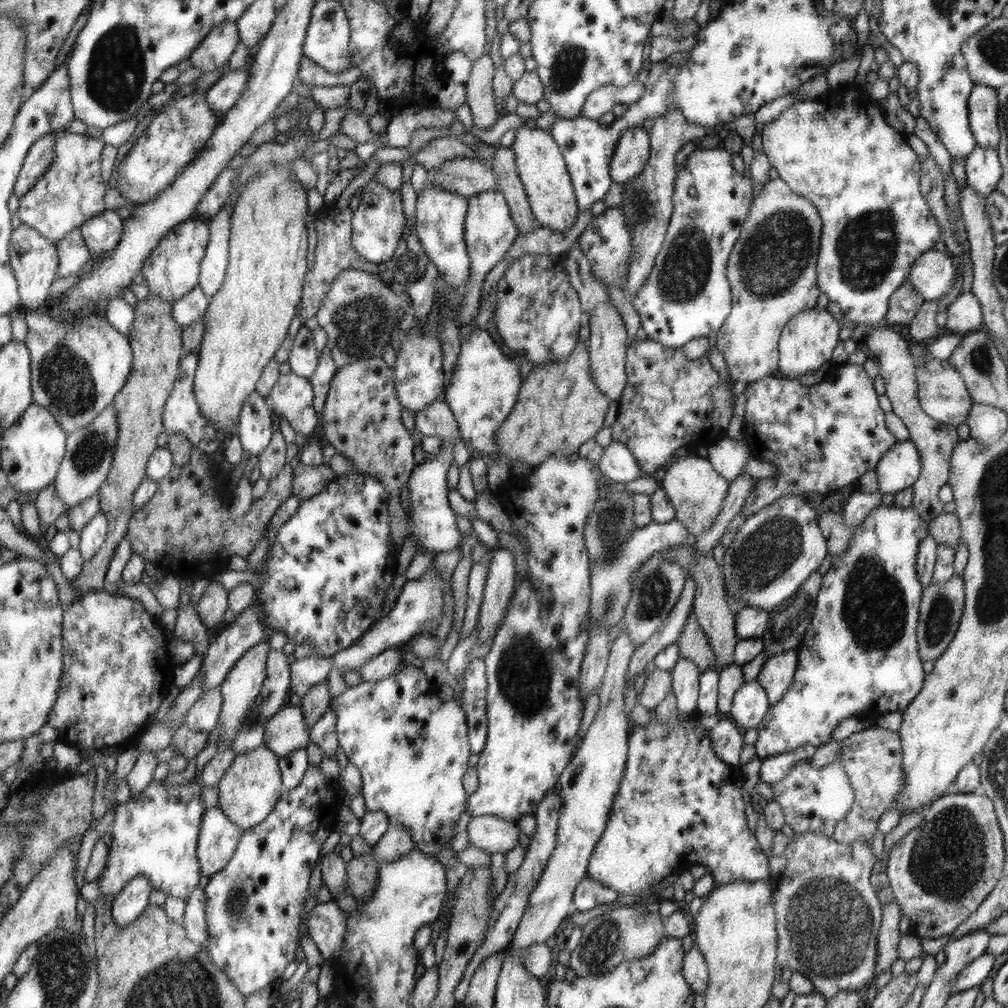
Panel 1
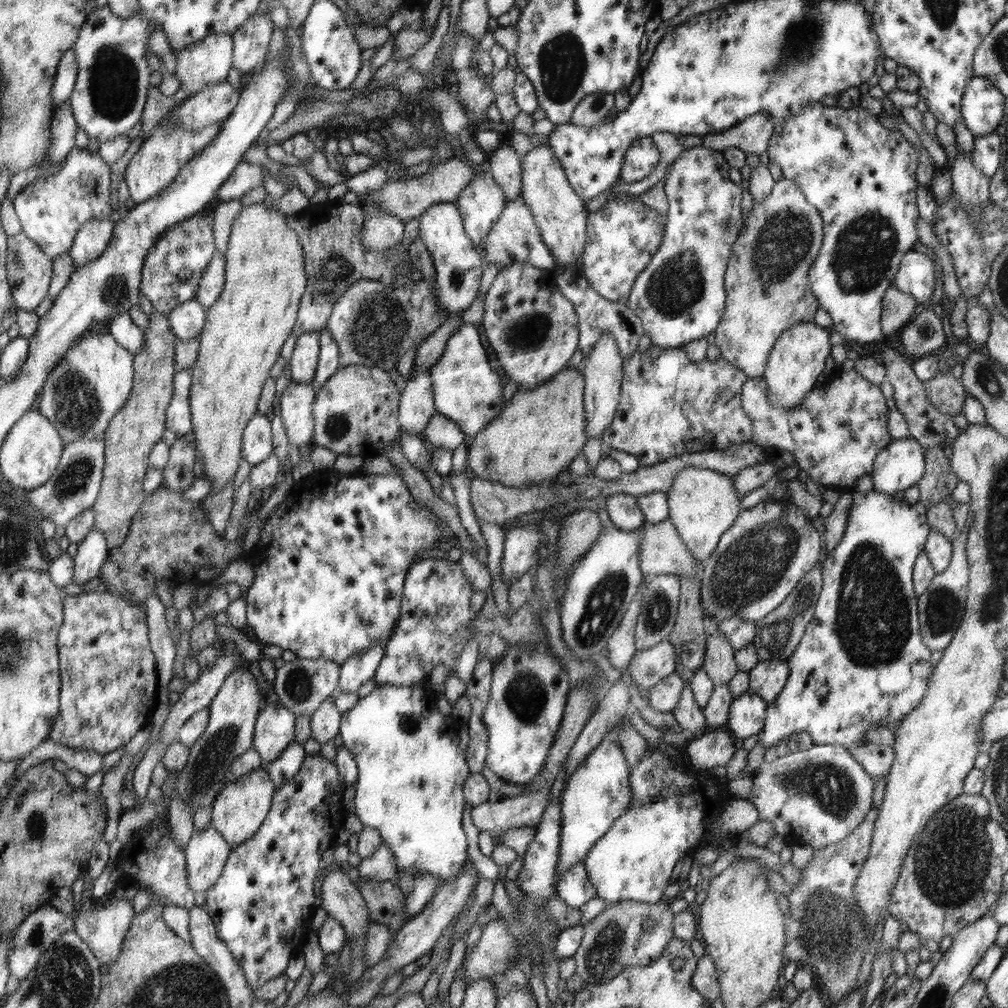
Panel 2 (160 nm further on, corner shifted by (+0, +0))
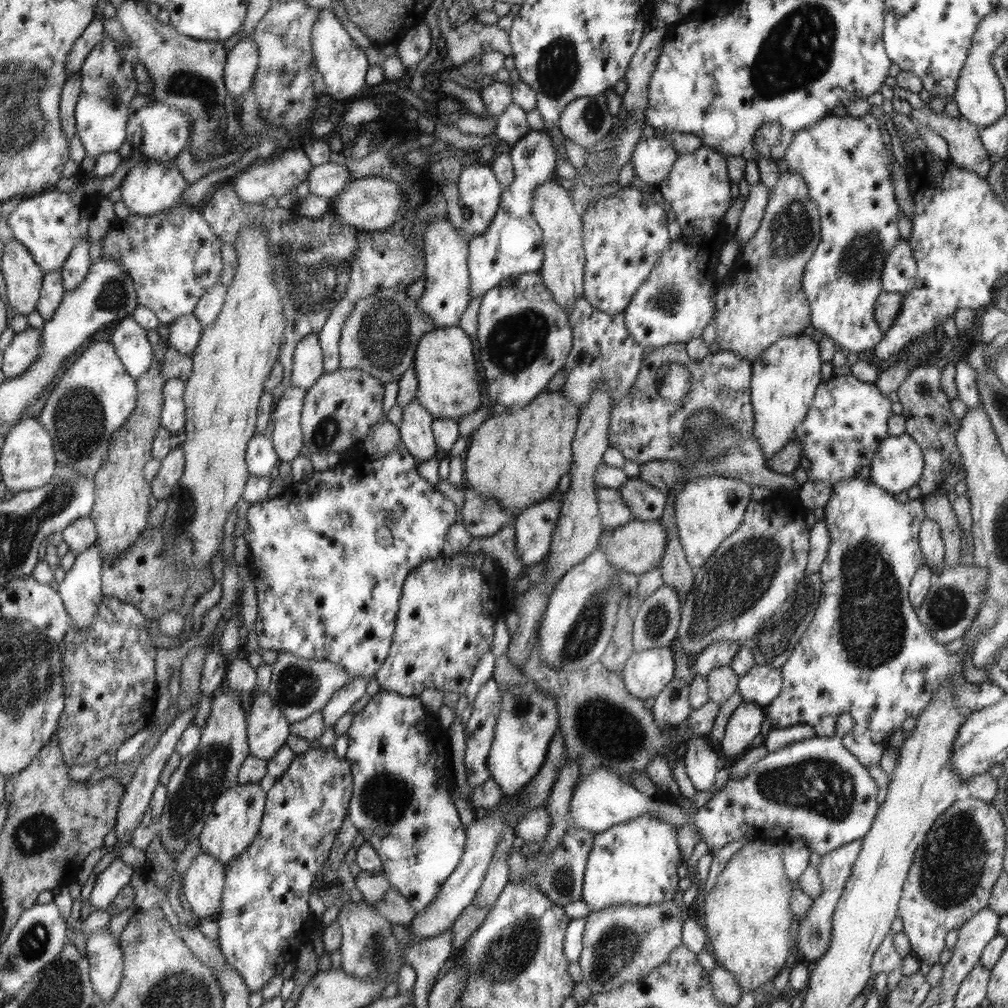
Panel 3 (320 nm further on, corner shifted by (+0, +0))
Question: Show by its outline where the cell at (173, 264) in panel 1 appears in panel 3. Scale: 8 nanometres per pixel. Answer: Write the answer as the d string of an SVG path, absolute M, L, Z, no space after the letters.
M177 206L153 216L138 216L130 213L125 219L116 220L102 237L101 257L117 258L121 268L129 273L136 285L137 306L149 308L161 324L173 323L177 318L192 314L202 295L218 284L224 266L221 248L224 242L214 232L200 210Z

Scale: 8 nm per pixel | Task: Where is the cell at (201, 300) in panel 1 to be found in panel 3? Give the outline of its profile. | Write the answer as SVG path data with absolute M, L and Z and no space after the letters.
M193 314L181 316L169 324L169 347L180 354L192 354L201 341L203 325Z

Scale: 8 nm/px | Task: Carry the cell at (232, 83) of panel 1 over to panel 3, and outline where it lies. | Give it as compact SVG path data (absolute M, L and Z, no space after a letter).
M139 95L131 104L131 115L128 118L128 140L132 150L138 150L152 160L170 161L177 154L185 151L194 134L194 120L189 120L180 109L172 109L147 95Z

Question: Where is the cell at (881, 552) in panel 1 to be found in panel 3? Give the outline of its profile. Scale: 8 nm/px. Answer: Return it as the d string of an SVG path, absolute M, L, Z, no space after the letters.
M860 476L834 483L831 489L832 494L823 506L830 550L819 571L822 577L820 602L808 629L780 668L785 678L781 695L764 709L773 728L808 725L821 737L833 737L838 716L850 714L854 727L843 736L842 742L869 769L879 764L888 748L888 734L894 728L901 728L908 716L916 718L931 703L944 681L954 680L953 698L961 712L968 715L996 704L1005 693L991 683L966 682L961 658L948 652L934 638L910 603L909 587L914 574L920 567L927 566L919 548L920 525L927 518L921 499L898 502L893 494Z

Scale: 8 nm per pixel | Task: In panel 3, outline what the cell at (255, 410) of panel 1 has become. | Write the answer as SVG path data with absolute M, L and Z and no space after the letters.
M264 432L258 435L255 434L249 440L246 456L249 461L249 471L254 476L274 475L280 463L271 437L266 436Z

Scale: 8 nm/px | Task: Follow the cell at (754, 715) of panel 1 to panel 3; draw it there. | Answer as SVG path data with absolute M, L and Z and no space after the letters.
M743 702L729 716L725 726L725 735L721 740L722 754L730 763L733 756L744 754L752 740L760 734L760 726L766 717L765 709L758 704Z

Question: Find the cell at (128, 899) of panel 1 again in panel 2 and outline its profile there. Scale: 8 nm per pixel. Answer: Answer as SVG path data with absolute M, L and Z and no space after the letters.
M114 898L109 905L93 905L90 909L85 910L74 904L74 912L73 930L78 932L78 936L82 937L82 940L85 940L85 943L93 949L103 966L114 962L121 954L122 943L133 923L134 915L137 914L132 908L132 898Z

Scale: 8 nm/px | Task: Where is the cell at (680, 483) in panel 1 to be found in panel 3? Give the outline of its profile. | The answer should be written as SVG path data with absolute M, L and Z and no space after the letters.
M709 476L676 486L674 490L677 492L674 512L677 532L680 534L686 558L698 569L744 522L745 511L752 502L752 486L746 484L746 481L730 477Z

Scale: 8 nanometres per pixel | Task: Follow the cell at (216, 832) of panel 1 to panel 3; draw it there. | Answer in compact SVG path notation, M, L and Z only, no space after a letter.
M202 850L182 875L184 894L199 918L214 916L216 920L224 894L225 866L212 853Z

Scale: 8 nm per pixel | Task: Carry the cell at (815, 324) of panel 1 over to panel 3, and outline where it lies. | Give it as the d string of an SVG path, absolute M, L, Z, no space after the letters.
M802 333L782 336L770 347L758 362L753 363L751 400L756 413L756 427L752 438L760 445L764 458L772 458L783 450L791 440L797 426L802 424L816 398L822 374L820 374L818 344Z

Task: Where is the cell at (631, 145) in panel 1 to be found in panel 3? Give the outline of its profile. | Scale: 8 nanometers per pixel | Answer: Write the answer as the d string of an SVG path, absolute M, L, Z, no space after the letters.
M656 137L642 138L634 148L630 161L634 165L635 176L656 186L668 178L680 154L670 141Z

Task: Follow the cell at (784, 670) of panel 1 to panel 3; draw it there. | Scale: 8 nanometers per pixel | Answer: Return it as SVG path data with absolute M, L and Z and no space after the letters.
M755 664L741 677L737 692L743 702L766 707L781 695L784 680L780 668Z

